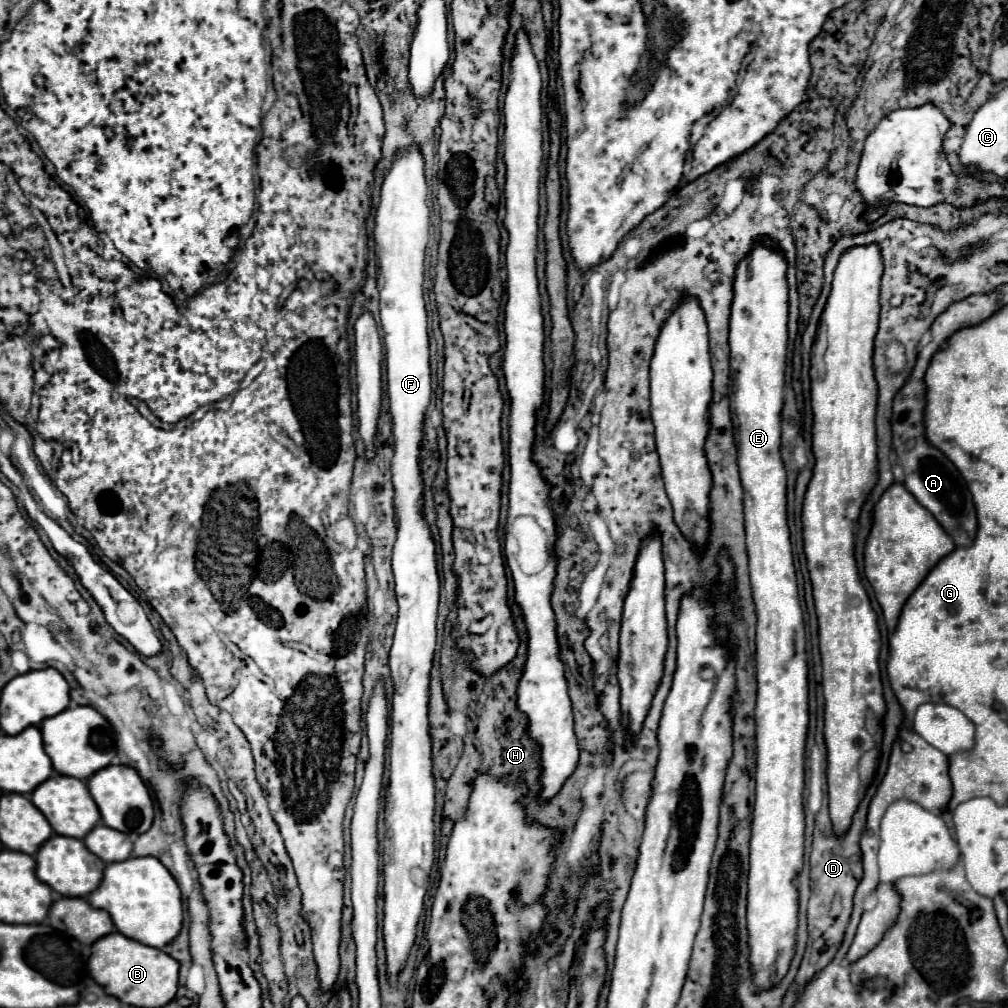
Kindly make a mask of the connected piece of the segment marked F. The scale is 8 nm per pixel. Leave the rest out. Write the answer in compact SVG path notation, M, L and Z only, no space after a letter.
M417 143L409 149L399 149L395 153L393 165L385 175L381 185L381 197L375 211L375 255L379 263L377 289L381 293L381 327L383 343L387 357L387 395L393 415L393 435L395 435L395 457L391 461L393 487L395 487L395 517L397 517L397 541L393 549L393 573L395 573L395 593L399 603L399 617L393 647L389 653L389 667L393 677L393 711L391 711L391 745L389 745L389 785L385 789L385 825L387 833L383 839L383 941L387 955L387 979L397 981L399 971L407 963L409 951L415 943L417 921L423 911L423 897L429 885L429 873L435 861L435 829L433 829L433 811L435 811L435 785L431 775L431 735L427 721L427 703L429 703L429 671L435 653L437 639L437 603L439 603L439 575L435 563L435 543L429 535L429 525L421 513L423 505L423 485L419 471L419 441L423 435L423 413L431 397L431 371L429 371L429 337L427 337L427 313L423 301L423 259L425 245L429 237L429 207L427 207L427 183L423 171L423 155Z

